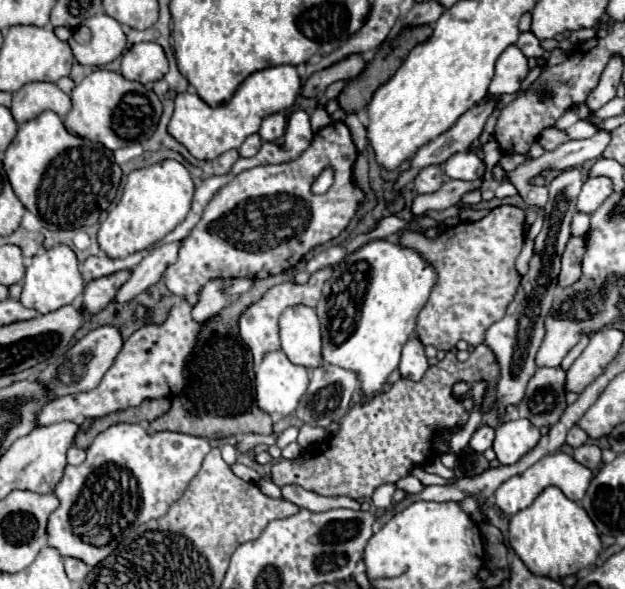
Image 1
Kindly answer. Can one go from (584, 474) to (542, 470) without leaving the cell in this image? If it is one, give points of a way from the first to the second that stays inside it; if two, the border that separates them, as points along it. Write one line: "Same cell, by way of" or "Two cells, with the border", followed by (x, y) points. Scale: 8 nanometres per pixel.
Same cell, by way of (558, 478), (544, 471)

